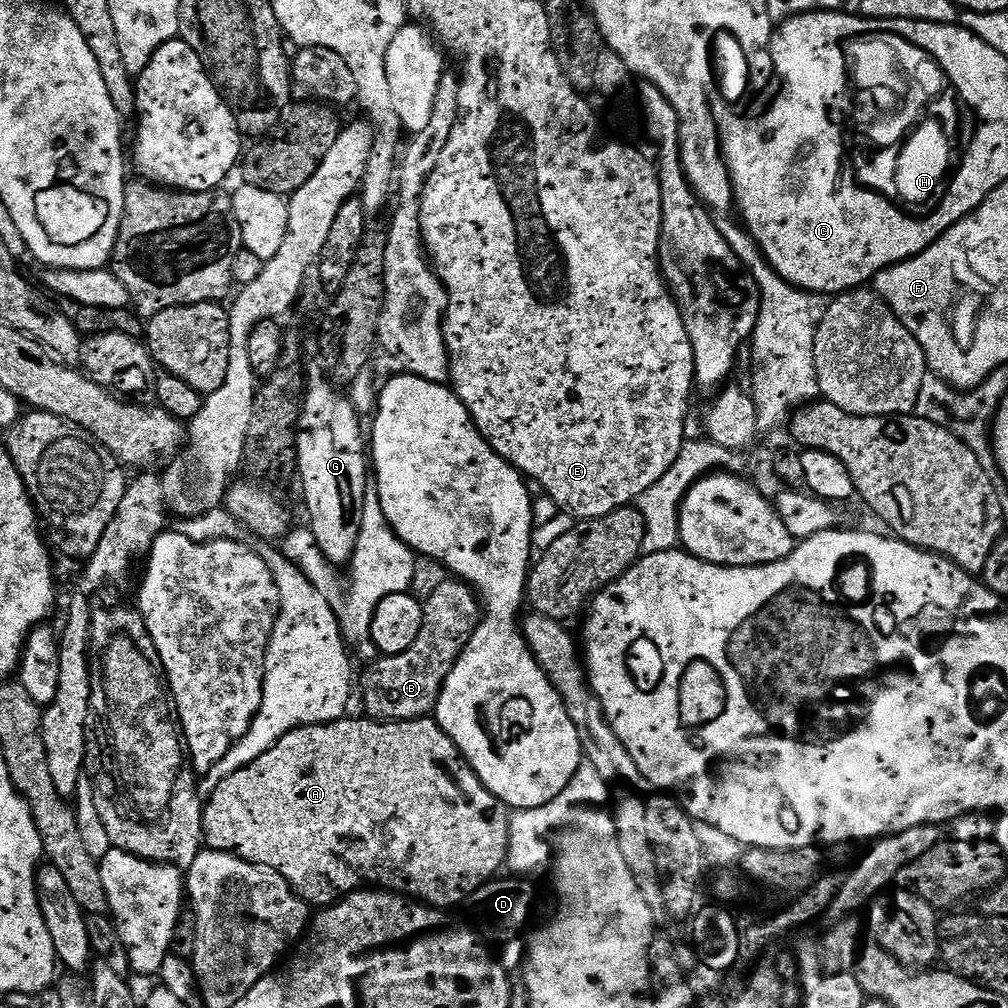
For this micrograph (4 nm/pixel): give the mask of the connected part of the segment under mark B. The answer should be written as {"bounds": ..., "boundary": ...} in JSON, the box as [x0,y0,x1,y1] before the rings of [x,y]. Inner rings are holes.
{"bounds":[358,578,482,722],"boundary":[[[446,578],[430,598],[422,602],[422,626],[414,646],[397,656],[384,656],[371,665],[372,672],[359,677],[358,688],[364,691],[364,708],[377,722],[418,720],[435,713],[442,686],[454,670],[462,650],[480,624],[482,605],[471,584],[459,578]]]}

